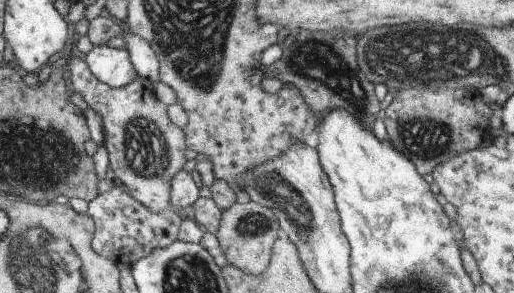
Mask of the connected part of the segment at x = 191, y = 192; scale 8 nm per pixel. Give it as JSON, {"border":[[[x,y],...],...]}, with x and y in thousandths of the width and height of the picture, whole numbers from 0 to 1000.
{"border":[[[354,580],[339,611],[333,672],[335,710],[342,713],[358,741],[374,741],[372,713],[377,706],[377,693],[399,655],[377,587],[366,590],[366,584]]]}

